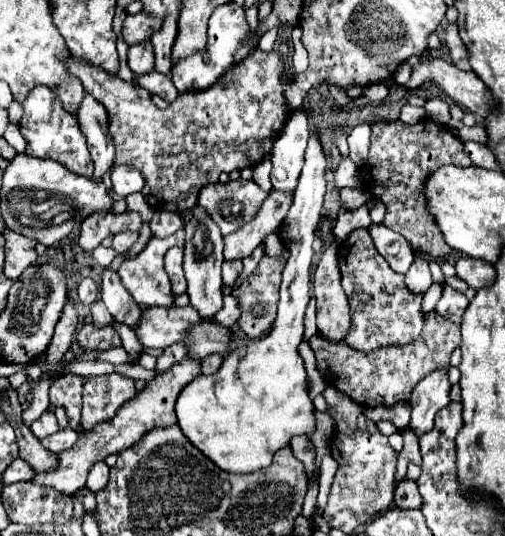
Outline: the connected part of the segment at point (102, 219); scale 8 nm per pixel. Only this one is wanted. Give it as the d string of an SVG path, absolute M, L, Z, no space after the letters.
M95 212L87 220L83 220L77 246L83 252L91 252L109 234L117 234L123 230L139 231L139 228L141 228L141 216L137 212L125 212L119 216L115 216L113 212Z

